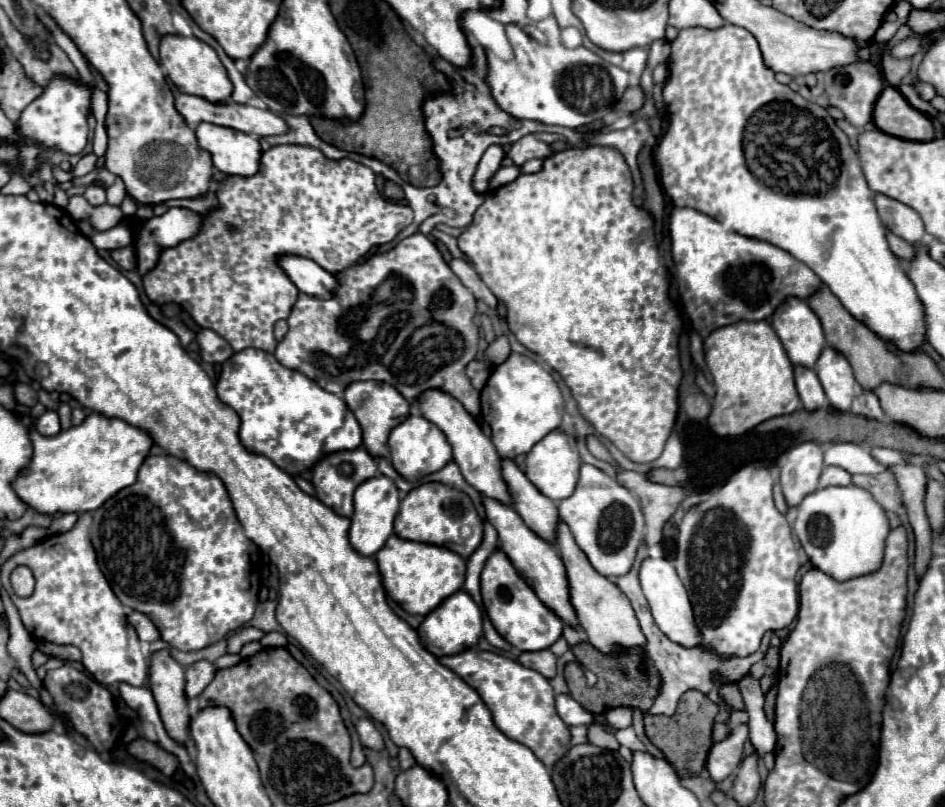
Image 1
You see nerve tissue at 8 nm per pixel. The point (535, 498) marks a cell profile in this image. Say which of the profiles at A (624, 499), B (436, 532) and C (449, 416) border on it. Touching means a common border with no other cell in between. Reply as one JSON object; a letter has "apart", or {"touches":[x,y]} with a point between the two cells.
{"A":{"touches":[557,511]},"B":"apart","C":{"touches":[506,483]}}

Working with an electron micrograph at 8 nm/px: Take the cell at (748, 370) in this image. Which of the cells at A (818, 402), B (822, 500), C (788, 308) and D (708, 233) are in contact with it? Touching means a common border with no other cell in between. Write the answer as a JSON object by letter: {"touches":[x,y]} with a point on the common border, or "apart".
{"A":{"touches":[794,383]},"B":"apart","C":{"touches":[781,342]},"D":{"touches":[736,322]}}

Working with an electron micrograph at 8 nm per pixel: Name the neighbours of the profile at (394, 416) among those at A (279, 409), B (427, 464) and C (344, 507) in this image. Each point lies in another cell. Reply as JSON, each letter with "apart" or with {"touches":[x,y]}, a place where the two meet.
{"A":{"touches":[354,418]},"B":{"touches":[390,433]},"C":{"touches":[368,452]}}

